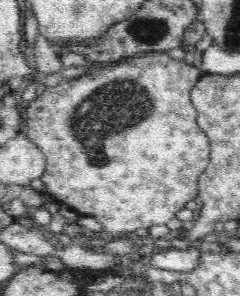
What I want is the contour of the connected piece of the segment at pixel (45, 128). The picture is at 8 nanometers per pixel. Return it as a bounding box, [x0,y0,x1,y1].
[26,53,209,240]

